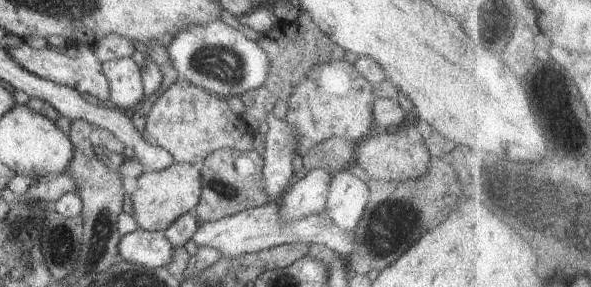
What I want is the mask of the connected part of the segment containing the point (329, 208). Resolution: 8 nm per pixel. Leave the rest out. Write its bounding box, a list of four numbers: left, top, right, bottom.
[325,168,370,230]

